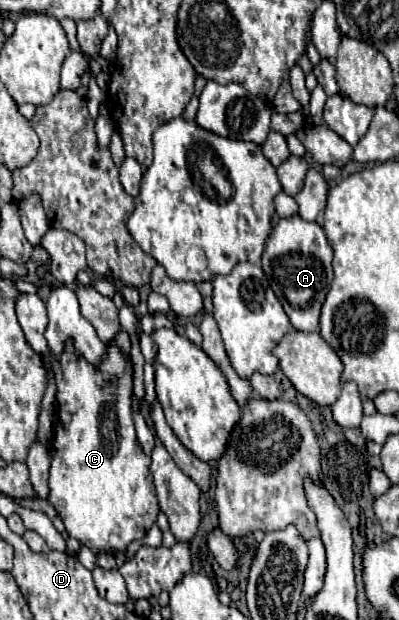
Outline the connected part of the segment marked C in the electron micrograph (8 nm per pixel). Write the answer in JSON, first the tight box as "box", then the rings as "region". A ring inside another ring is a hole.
{"box":[48,344,160,554],"region":[[[108,344],[108,354],[100,364],[100,370],[92,370],[92,366],[84,362],[84,358],[72,354],[72,346],[68,346],[60,360],[50,358],[50,366],[58,386],[56,400],[60,406],[60,424],[64,436],[56,436],[50,448],[52,464],[48,502],[62,518],[66,532],[82,546],[90,548],[94,554],[124,552],[130,542],[142,540],[146,536],[148,528],[156,522],[156,516],[160,512],[150,472],[150,456],[142,452],[132,420],[132,364],[118,348]]]}

